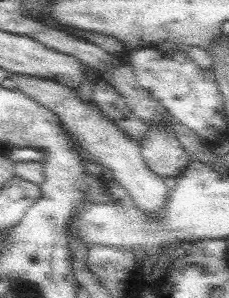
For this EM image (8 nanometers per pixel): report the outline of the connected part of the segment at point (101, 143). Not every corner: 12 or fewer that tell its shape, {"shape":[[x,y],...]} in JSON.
{"shape":[[19,75],[17,90],[59,121],[127,202],[164,212],[170,188],[140,143],[77,88]]}

